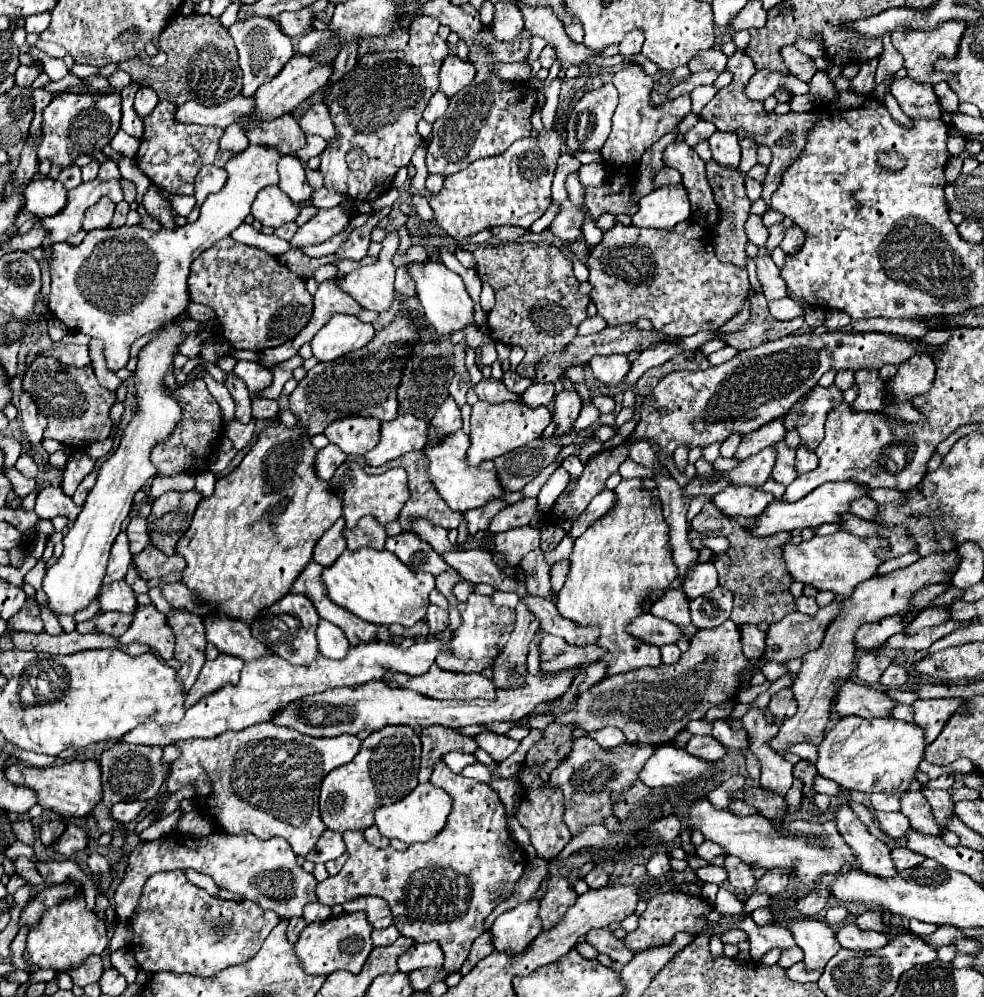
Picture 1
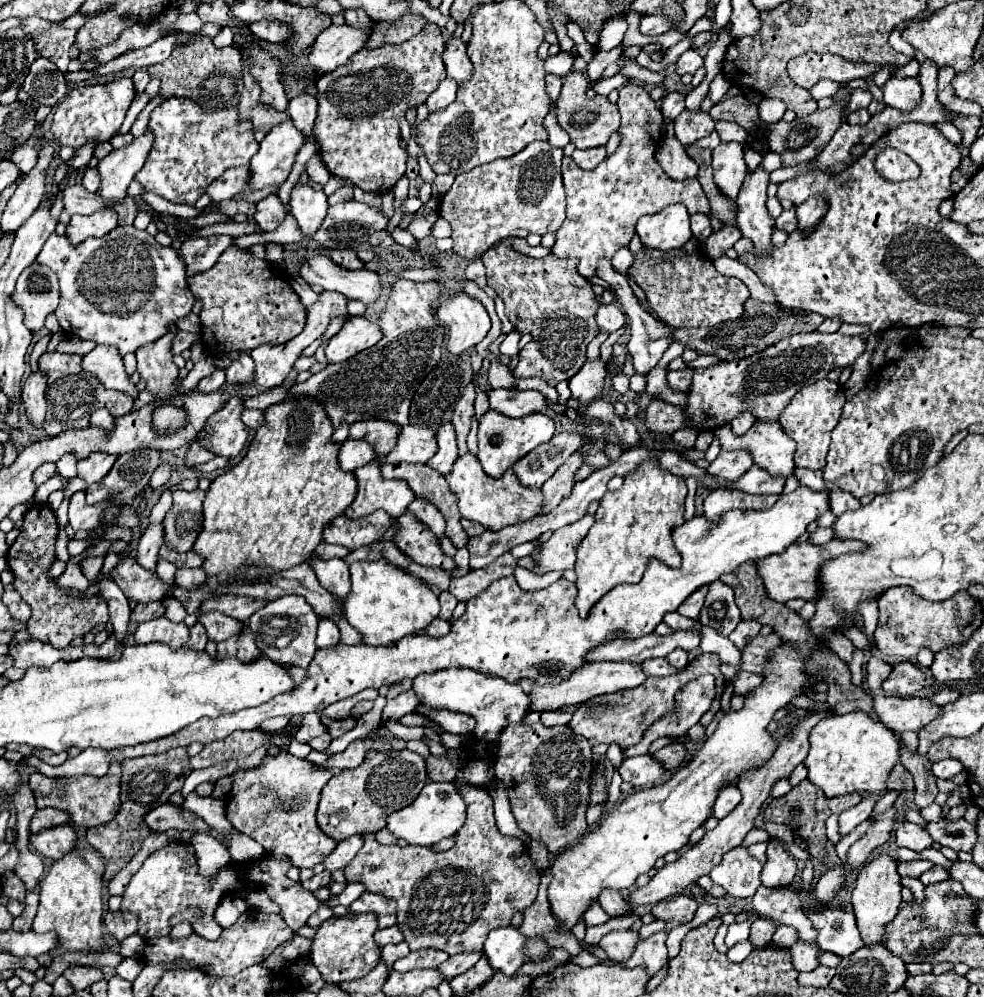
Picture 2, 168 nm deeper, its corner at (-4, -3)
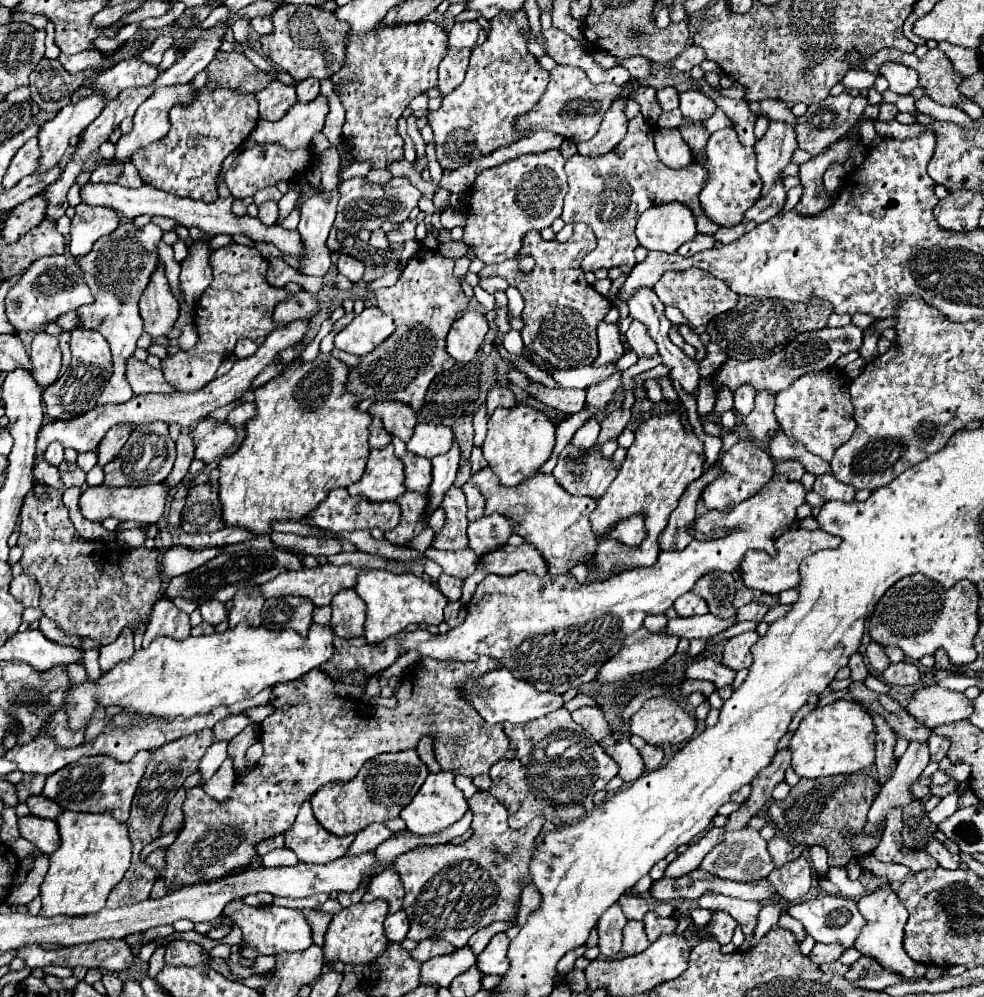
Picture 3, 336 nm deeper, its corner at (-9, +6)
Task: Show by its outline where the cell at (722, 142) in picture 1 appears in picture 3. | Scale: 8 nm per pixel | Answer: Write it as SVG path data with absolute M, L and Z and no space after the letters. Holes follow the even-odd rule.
M733 128L717 130L715 134L711 134L703 152L705 152L703 168L707 170L707 182L699 194L701 208L711 222L727 228L737 226L745 220L745 212L761 198L763 182L755 170L755 152L753 148L747 148L739 142Z

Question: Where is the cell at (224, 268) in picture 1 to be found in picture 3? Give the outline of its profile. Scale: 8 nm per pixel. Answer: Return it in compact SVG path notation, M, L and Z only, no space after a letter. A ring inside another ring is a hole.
M227 244L227 246L219 248L219 250L215 250L211 254L209 262L211 262L211 270L213 270L213 280L211 280L211 286L203 292L203 298L199 298L199 306L195 306L195 318L193 318L195 320L195 330L197 330L197 336L199 336L197 344L191 350L177 352L177 354L171 354L165 360L161 360L161 370L163 370L165 378L167 378L167 382L175 384L177 390L183 390L183 392L195 392L195 390L207 386L207 382L211 382L215 378L217 366L227 356L233 354L235 342L239 338L255 340L255 338L267 336L275 328L281 328L281 326L273 324L271 314L273 314L273 308L291 294L285 288L273 288L273 286L267 284L267 280L265 280L267 260L257 252L255 246Z

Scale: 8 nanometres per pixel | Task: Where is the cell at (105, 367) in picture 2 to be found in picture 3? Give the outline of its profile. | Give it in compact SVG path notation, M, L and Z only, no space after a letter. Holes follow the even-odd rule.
M129 358L127 362L127 380L133 388L133 392L149 394L149 392L175 392L175 386L171 386L159 368L151 368L147 362L141 362L137 358Z

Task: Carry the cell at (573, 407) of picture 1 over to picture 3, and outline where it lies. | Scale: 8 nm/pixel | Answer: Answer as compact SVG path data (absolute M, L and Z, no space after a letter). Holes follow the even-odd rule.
M599 322L597 326L597 338L599 338L599 358L593 362L593 366L603 366L607 362L617 362L619 356L625 352L621 350L621 340L619 340L619 324L609 324L609 322Z

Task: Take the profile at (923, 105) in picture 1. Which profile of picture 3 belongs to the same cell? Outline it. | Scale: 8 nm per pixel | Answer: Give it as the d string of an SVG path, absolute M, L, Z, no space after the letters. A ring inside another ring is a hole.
M883 62L879 66L879 74L887 78L889 90L897 94L911 94L917 88L917 72L913 68L907 68L897 62Z

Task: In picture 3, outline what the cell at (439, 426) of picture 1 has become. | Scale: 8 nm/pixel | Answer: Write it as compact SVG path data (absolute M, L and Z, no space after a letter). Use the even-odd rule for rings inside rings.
M453 444L453 448L447 454L431 460L433 482L431 482L431 498L427 502L427 518L433 514L435 508L441 506L445 492L451 488L459 468L459 458L461 458L459 448Z

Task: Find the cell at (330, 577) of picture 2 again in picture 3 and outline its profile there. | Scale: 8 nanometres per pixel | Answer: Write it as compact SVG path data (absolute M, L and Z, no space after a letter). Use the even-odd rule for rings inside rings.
M341 590L331 600L331 626L339 638L361 638L365 622L365 602L355 590Z

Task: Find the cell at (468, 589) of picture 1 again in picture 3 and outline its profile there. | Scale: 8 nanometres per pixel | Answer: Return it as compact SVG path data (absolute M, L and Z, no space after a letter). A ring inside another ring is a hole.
M505 544L503 548L493 550L491 554L485 554L479 560L477 570L485 574L499 574L499 576L511 576L521 570L531 572L539 578L547 574L547 566L543 564L541 554L529 544L521 544L521 546Z

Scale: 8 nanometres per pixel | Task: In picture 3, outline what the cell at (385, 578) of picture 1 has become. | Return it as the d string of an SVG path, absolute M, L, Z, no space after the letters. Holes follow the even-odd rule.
M367 570L357 578L357 594L367 606L365 618L365 638L371 644L379 644L391 636L397 636L409 624L433 624L443 622L443 608L447 598L439 592L437 586L425 582L413 574L389 574L383 570Z

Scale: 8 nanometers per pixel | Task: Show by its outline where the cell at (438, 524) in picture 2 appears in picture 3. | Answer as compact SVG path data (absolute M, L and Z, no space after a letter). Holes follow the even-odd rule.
M393 438L393 446L395 446L395 456L405 466L407 490L415 490L415 492L421 492L427 496L429 484L431 484L431 460L411 454L399 438Z

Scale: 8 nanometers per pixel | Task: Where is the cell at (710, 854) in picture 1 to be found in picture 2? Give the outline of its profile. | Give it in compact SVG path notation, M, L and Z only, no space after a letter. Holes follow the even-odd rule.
M753 828L746 835L741 847L749 847L750 845L759 842L768 842L768 833L762 829Z

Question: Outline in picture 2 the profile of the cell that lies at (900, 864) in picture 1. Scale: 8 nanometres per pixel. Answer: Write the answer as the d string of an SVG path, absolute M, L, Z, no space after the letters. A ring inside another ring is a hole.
M928 860L904 861L898 864L898 873L902 877L919 878L932 867L934 867L934 863L930 863Z

